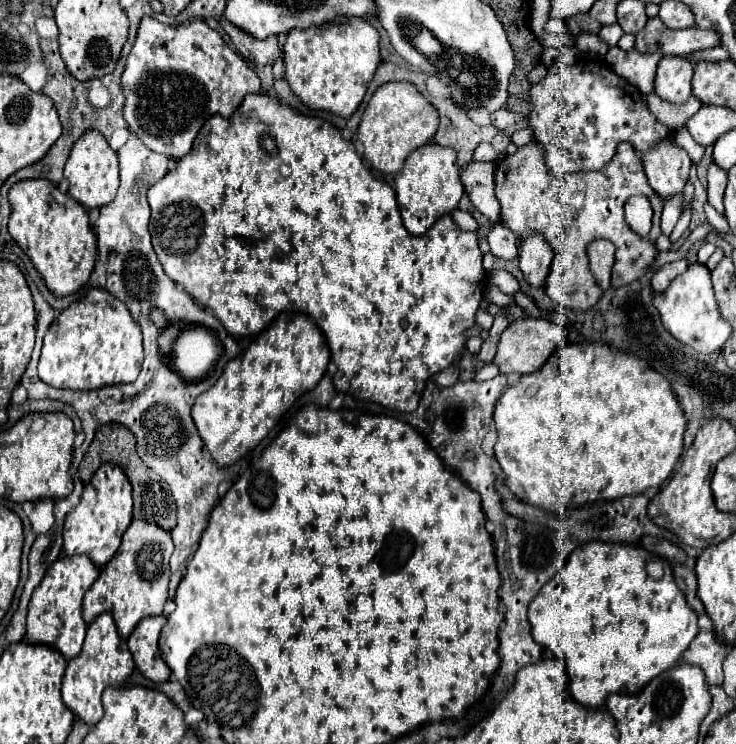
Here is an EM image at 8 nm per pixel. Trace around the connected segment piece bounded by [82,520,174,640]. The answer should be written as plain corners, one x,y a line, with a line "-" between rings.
134,520
130,528
122,536
122,544
114,558
100,570
98,580
84,596
82,618
84,622
92,622
102,612
110,612
114,616
120,638
128,638
136,624
142,618
158,616
164,610
168,600
168,580
170,580
170,554
172,554
172,538
168,532
154,524
146,524
142,520

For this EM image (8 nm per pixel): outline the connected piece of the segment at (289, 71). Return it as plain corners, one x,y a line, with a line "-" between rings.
344,18
326,22
322,26
310,26
306,30
292,30
284,44
284,78
290,84
292,92
308,106
316,110
330,110
342,118
350,118
358,104
362,102
366,88
372,80
374,70
382,62
380,50
378,50
378,32
372,24
368,24
364,18

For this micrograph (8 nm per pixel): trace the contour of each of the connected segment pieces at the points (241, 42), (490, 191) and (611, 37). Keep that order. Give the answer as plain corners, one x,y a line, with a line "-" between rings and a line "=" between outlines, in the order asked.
220,20
222,28
226,30
226,34
230,36
232,44
236,46
236,50
250,62
254,62
256,66
266,66
266,64
274,64
278,58
282,58
282,50
278,48
278,38
276,36
268,36
264,40
258,40
246,32
242,32
240,28
236,28
234,24
=
468,162
462,166
462,184
468,198
490,220
498,220
500,202
494,196
494,162
=
610,24
602,26
599,37
604,40
606,44
614,44
614,46
616,46
622,34
624,34
624,32
622,32
620,24

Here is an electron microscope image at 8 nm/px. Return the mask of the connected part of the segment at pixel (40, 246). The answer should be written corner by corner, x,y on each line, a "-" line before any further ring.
42,178
16,182
8,198
12,204
8,232
34,262
48,290
62,298
86,286
96,264
96,236
88,222
88,210

